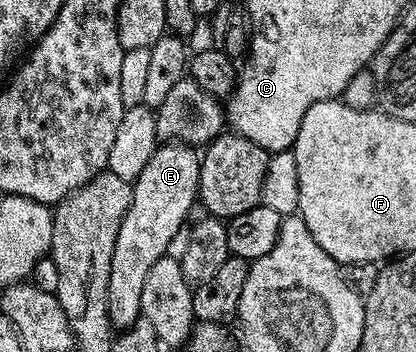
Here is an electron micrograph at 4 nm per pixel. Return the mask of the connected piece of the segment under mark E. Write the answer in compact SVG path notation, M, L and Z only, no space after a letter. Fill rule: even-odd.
M164 142L157 147L156 153L146 162L146 170L138 174L138 178L132 184L132 197L130 198L130 210L126 210L126 218L122 218L122 226L118 226L118 242L114 242L114 258L110 258L110 286L108 287L108 313L113 329L123 330L130 327L136 320L141 319L142 310L142 289L146 283L146 277L150 275L150 270L158 258L169 255L172 243L176 240L176 235L180 232L180 227L184 224L184 219L192 212L192 207L197 207L200 194L200 161L201 153L191 144L178 144L175 142Z

